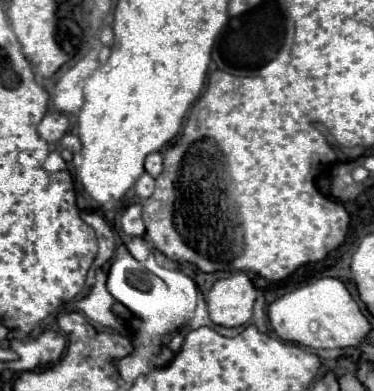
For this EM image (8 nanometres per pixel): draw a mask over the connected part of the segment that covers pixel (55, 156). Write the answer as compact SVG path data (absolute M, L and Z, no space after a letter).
M53 150L53 152L49 154L49 158L47 158L47 162L43 164L43 168L45 168L47 172L57 172L57 170L65 170L67 164L65 164L65 160L61 158L61 154L59 154L57 150Z

